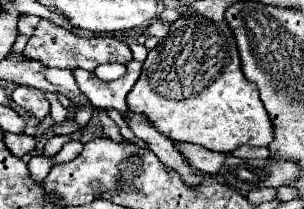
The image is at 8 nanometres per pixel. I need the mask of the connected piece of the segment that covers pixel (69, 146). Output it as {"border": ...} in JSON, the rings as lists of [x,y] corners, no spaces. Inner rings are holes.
{"border":[[[77,139],[67,141],[67,143],[63,145],[63,149],[55,155],[55,163],[67,163],[67,161],[75,159],[75,157],[81,153],[81,149],[83,149],[83,143],[81,143],[81,141],[77,141]]]}

